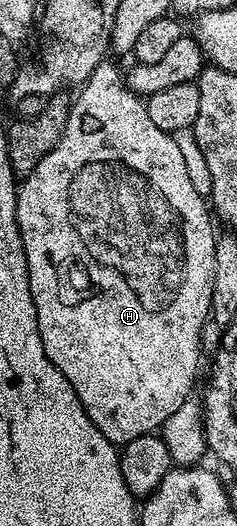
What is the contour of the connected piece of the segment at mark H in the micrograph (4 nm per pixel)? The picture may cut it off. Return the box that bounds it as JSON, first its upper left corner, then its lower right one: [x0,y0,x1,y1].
[16,60,218,444]

